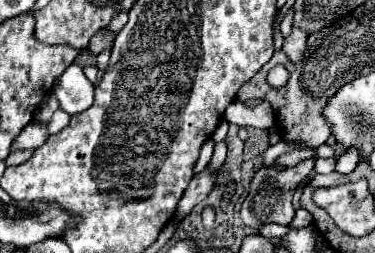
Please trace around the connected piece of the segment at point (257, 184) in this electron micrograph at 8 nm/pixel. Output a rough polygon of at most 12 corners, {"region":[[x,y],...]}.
{"region":[[313,157],[261,165],[241,207],[243,223],[291,225],[295,187]]}

